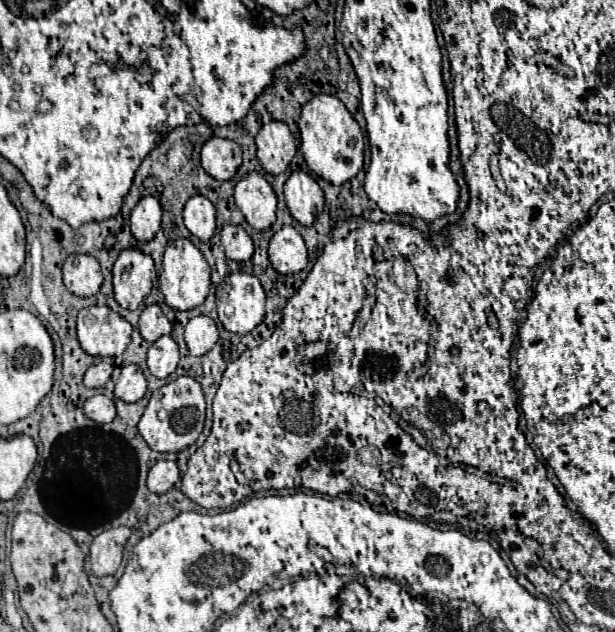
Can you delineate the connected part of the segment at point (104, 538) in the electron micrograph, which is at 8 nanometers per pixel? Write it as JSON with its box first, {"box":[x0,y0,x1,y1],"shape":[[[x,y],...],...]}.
{"box":[90,527,130,575],"shape":[[[114,527],[102,531],[98,537],[94,537],[90,547],[92,557],[92,571],[94,575],[114,575],[122,561],[124,545],[130,537],[130,527]]]}

